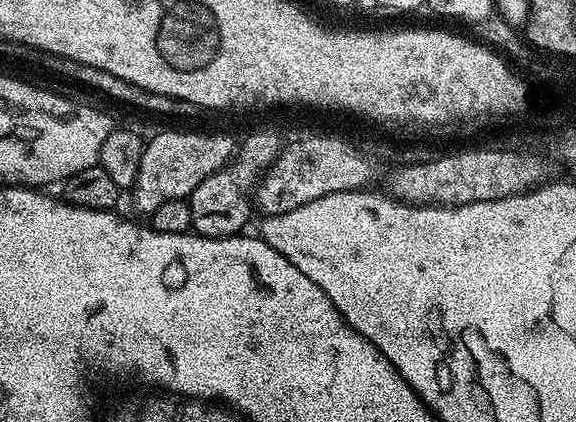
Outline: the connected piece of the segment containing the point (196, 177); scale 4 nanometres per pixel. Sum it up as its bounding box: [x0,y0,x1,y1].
[131,130,235,216]

